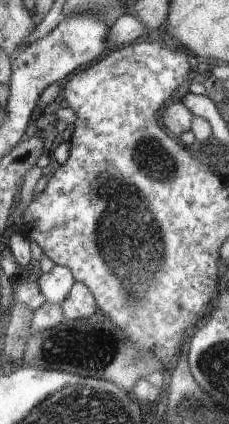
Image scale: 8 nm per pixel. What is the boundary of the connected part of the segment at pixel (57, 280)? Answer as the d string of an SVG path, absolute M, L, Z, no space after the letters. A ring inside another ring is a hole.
M55 265L49 272L41 274L36 281L40 291L46 296L46 302L61 304L77 280L70 268Z

